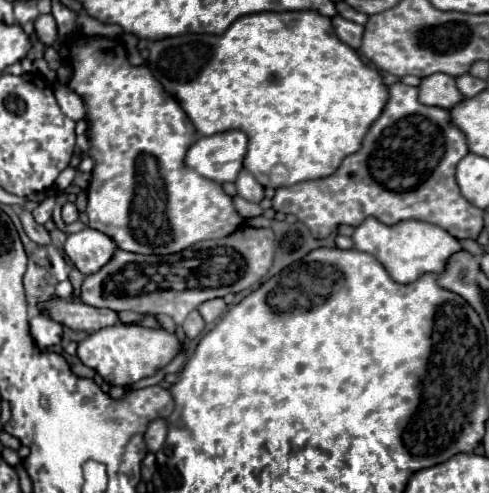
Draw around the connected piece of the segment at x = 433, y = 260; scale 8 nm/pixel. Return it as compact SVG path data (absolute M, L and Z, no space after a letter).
M367 217L359 227L355 227L355 233L351 235L351 239L357 251L375 255L375 259L379 259L379 263L387 269L387 273L397 283L411 283L423 273L441 273L445 269L449 255L461 249L459 241L453 235L443 231L439 225L419 221L419 219L385 225L385 223L379 223L375 217Z

